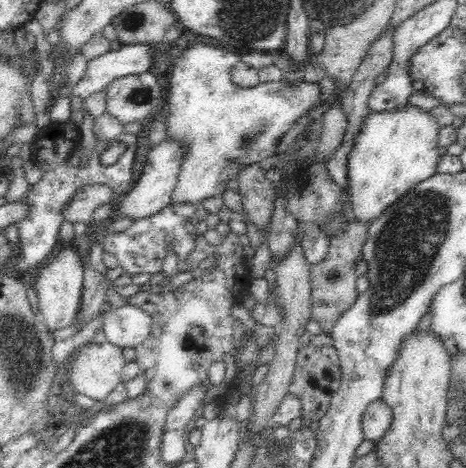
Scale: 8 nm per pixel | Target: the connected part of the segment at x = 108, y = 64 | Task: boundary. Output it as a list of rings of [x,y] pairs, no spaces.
[[[122,44],[116,51],[108,51],[100,57],[88,61],[84,75],[78,83],[67,89],[69,96],[86,100],[126,75],[148,72],[151,63],[151,52],[148,44]]]

